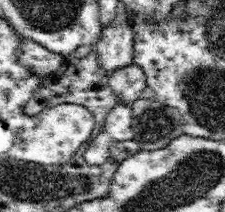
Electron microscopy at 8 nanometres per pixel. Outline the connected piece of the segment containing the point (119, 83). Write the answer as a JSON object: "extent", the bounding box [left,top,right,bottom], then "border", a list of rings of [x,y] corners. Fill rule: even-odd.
{"extent":[108,62,146,104],"border":[[[133,62],[110,73],[108,83],[118,101],[133,104],[142,97],[146,87],[145,73]]]}

